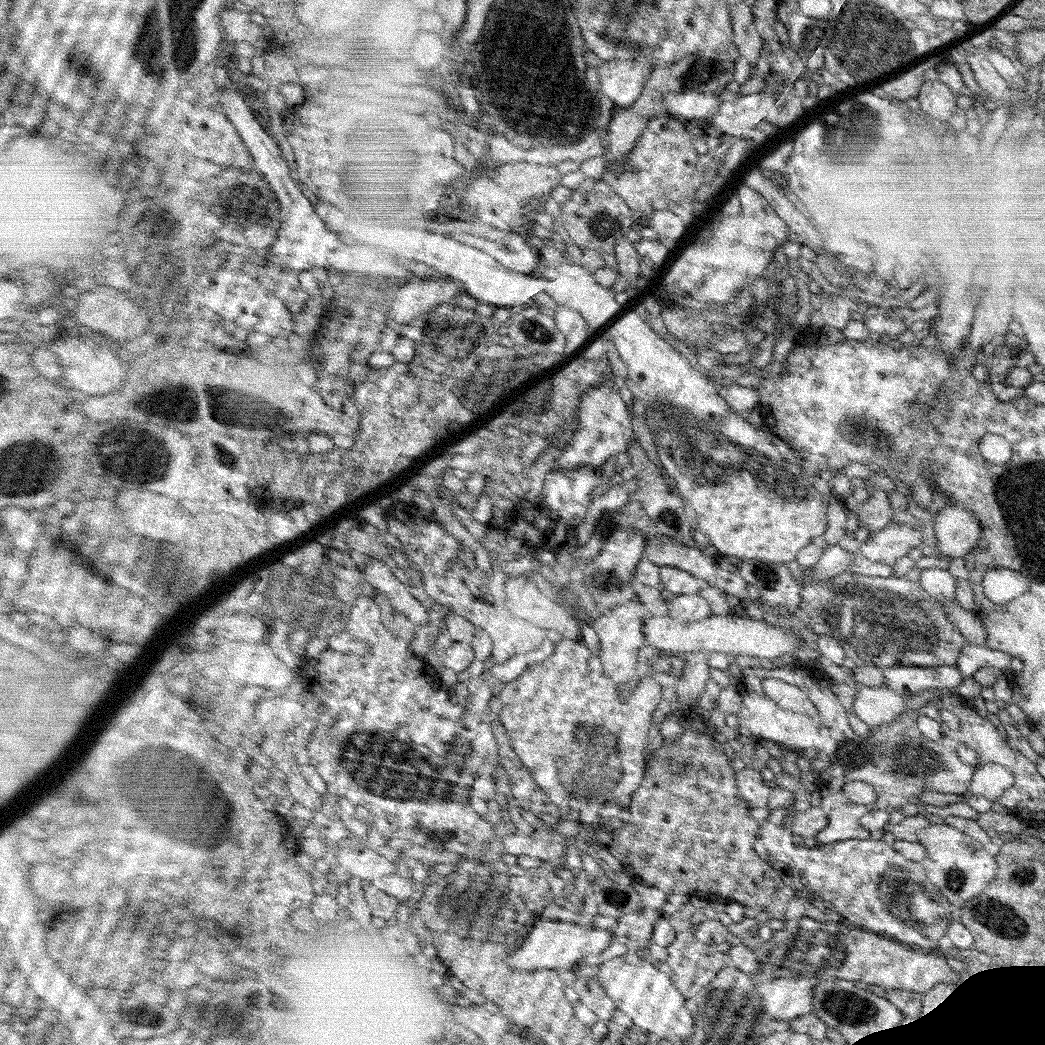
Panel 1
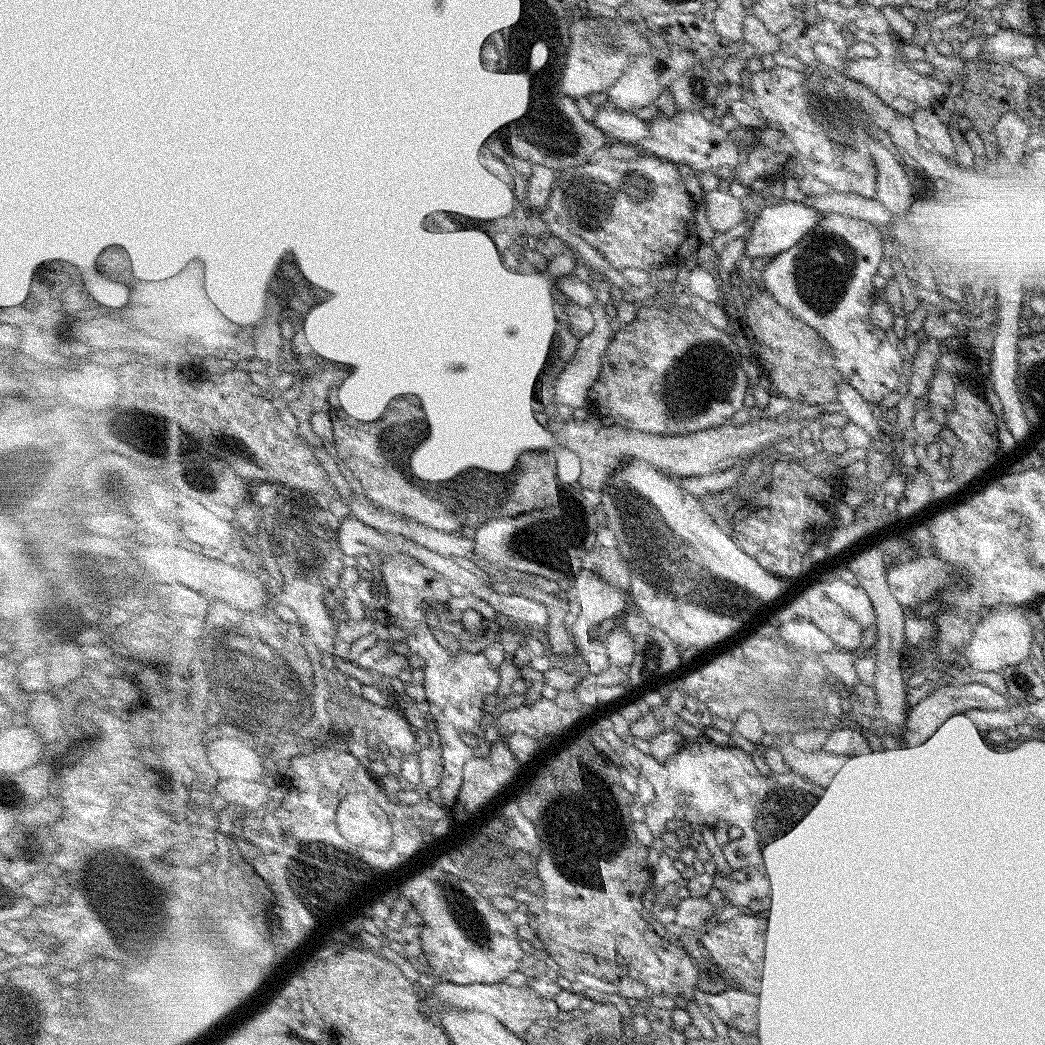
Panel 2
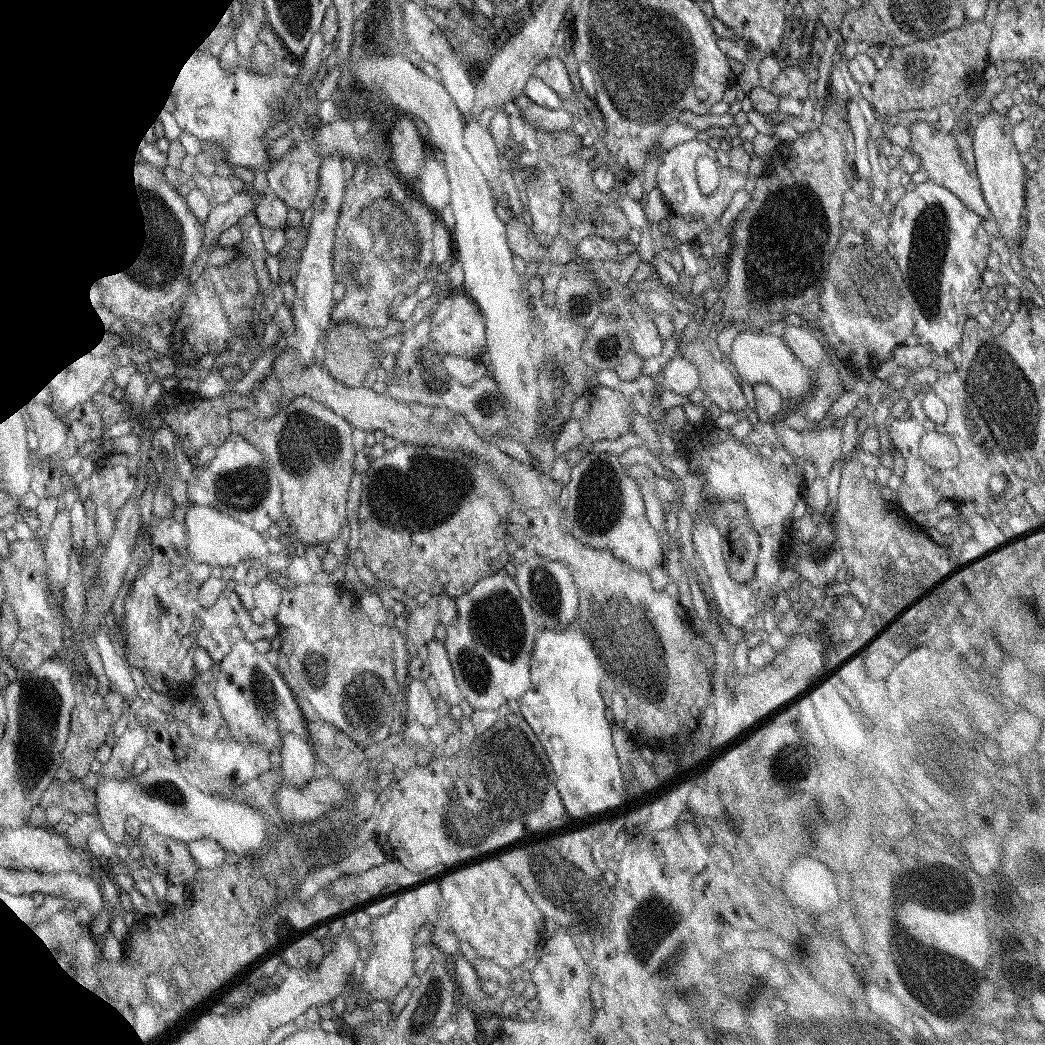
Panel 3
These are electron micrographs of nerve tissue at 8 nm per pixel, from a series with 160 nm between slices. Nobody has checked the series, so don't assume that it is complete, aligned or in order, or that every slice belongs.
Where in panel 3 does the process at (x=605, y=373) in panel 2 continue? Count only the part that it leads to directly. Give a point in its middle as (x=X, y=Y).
(x=431, y=518)

